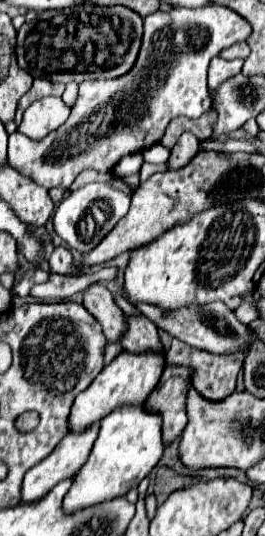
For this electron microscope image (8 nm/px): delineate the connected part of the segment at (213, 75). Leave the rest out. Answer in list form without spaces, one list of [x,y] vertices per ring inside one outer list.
[[[214,57],[210,61],[210,69],[208,69],[208,87],[212,93],[216,93],[218,85],[224,83],[226,79],[238,75],[242,71],[242,59],[232,59],[232,61],[226,61],[222,57]]]

